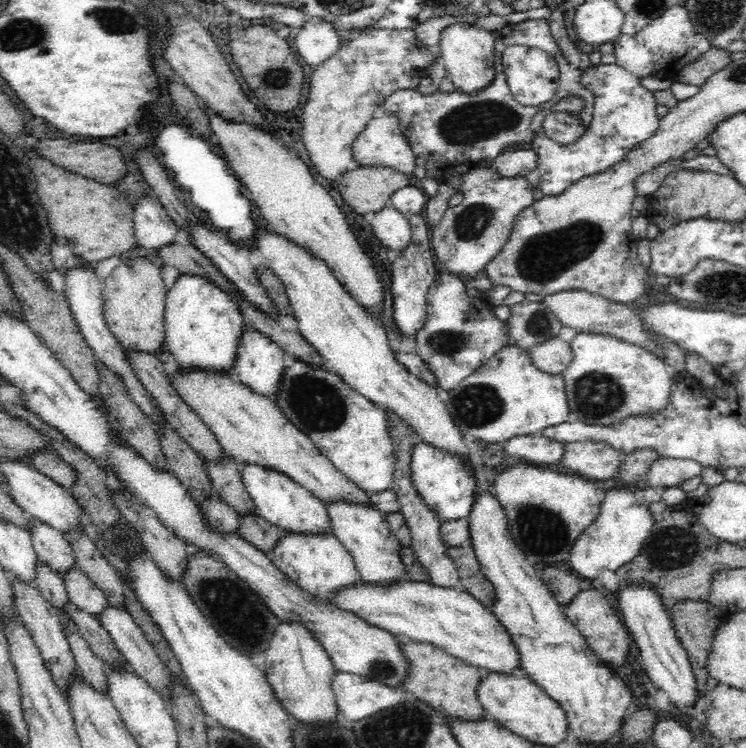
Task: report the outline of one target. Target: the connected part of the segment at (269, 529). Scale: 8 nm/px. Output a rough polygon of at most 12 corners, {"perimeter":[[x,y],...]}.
{"perimeter":[[258,514],[240,515],[238,534],[266,555],[286,534]]}

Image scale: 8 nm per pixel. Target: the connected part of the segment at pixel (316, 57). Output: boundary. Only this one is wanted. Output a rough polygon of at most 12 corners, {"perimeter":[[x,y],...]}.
{"perimeter":[[324,17],[295,32],[296,50],[312,68],[341,45],[341,32]]}

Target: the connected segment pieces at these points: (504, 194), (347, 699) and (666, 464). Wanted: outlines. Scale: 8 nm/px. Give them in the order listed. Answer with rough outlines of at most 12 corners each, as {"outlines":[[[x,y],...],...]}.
{"outlines":[[[466,171],[434,226],[442,271],[474,277],[534,204],[525,177]],[[350,672],[333,677],[343,722],[372,716],[406,700]],[[658,459],[648,484],[666,488],[699,476],[700,461]]]}

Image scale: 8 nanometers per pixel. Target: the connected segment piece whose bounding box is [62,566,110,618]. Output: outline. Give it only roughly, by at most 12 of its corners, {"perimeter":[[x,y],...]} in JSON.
{"perimeter":[[78,566],[62,576],[70,602],[96,618],[110,606]]}

